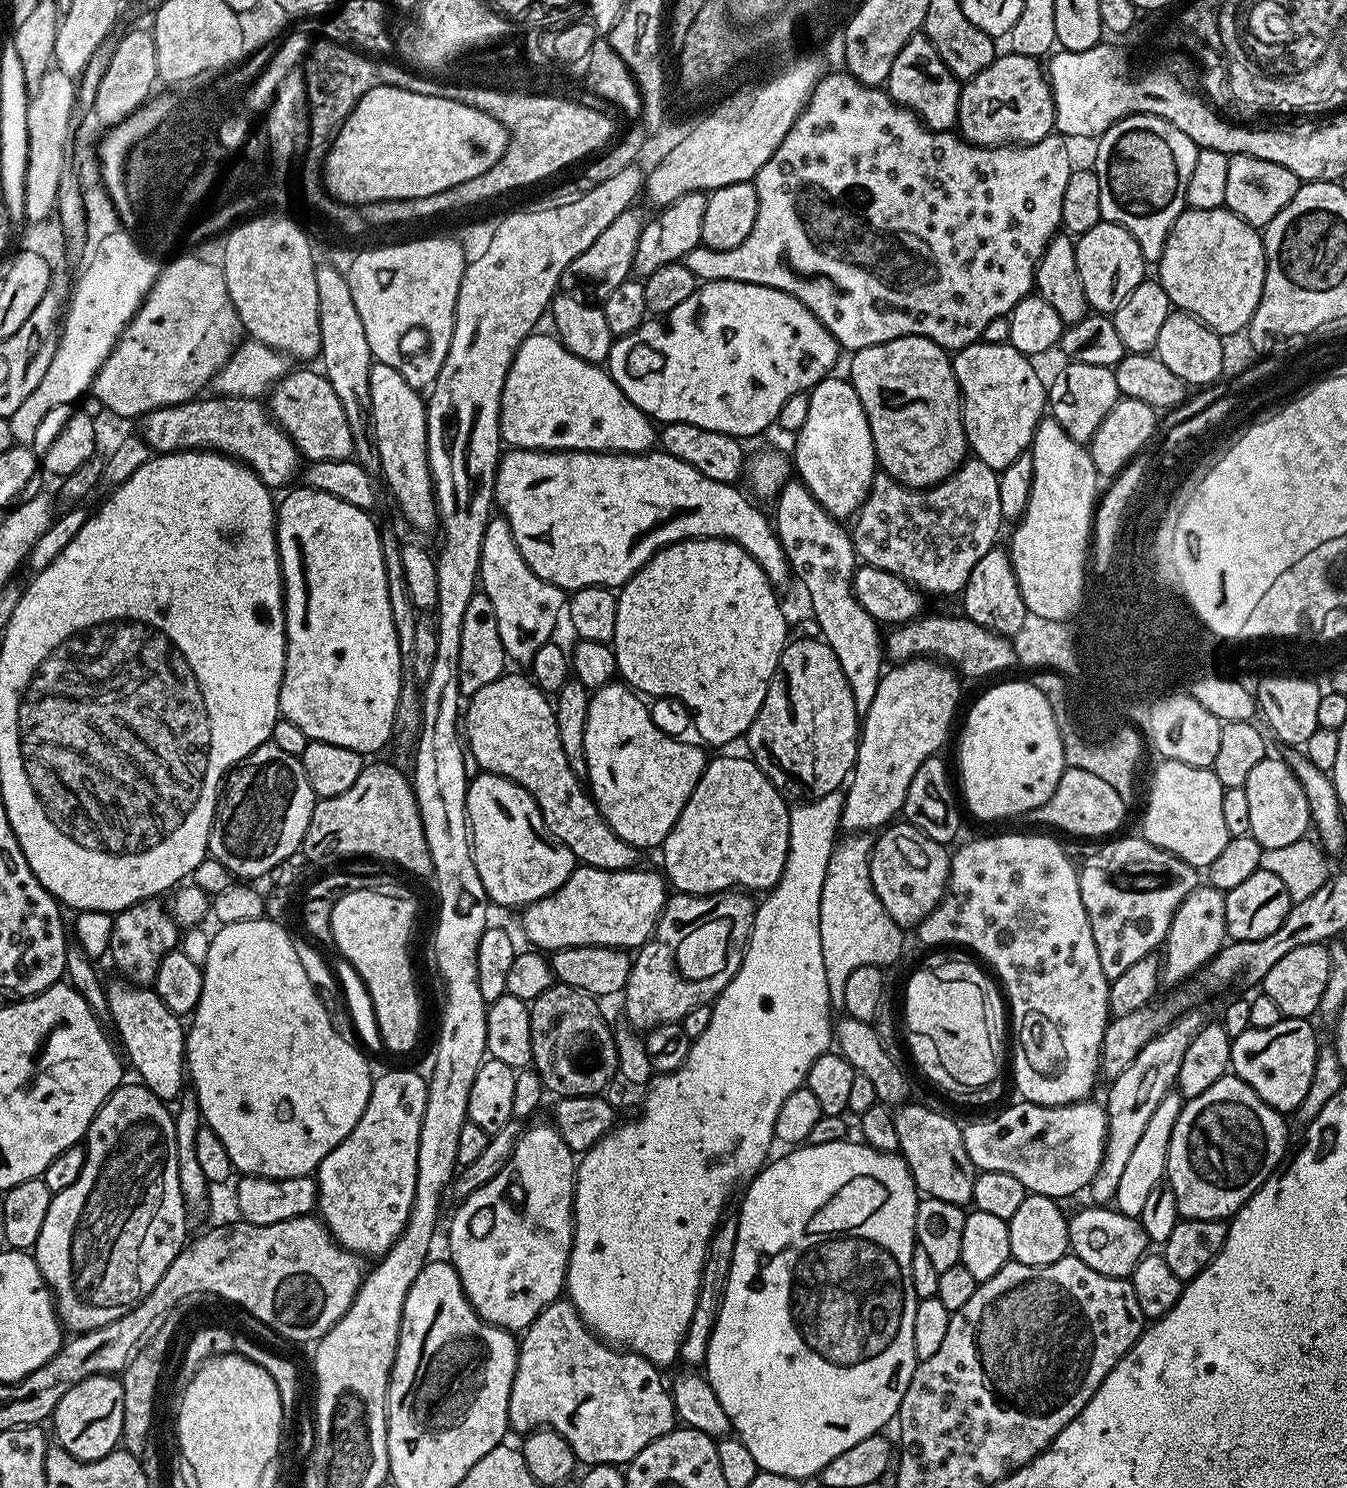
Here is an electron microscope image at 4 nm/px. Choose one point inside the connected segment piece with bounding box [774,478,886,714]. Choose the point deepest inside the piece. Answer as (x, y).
(821, 553)

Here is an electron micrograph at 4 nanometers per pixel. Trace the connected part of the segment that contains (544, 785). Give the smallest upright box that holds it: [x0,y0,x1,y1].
[462,674,637,872]

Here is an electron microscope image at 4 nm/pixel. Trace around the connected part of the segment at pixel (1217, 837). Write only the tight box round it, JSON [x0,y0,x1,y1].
[1142,759,1229,870]

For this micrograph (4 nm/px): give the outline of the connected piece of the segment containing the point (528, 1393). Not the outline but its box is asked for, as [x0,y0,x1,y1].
[508,1298,678,1466]

